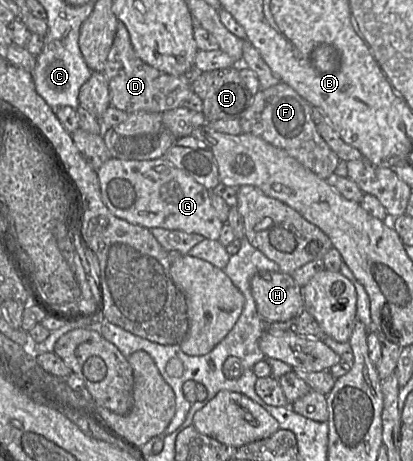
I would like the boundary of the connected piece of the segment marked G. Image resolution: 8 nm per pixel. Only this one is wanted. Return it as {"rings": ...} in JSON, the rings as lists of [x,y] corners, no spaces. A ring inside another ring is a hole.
{"rings":[[[110,158],[96,172],[102,201],[116,217],[149,230],[179,230],[200,234],[206,239],[219,239],[224,223],[212,206],[211,192],[168,160]]]}

